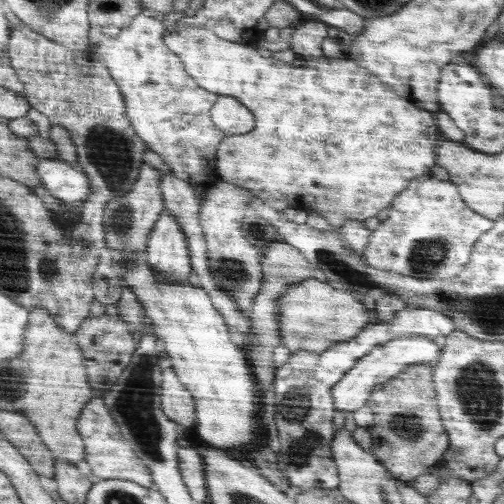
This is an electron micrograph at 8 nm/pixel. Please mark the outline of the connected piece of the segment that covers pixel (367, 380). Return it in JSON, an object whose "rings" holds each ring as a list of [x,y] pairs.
{"rings":[[[422,336],[399,337],[384,345],[378,345],[371,353],[366,354],[366,357],[359,360],[357,365],[349,373],[346,373],[330,391],[330,394],[333,394],[334,404],[339,411],[345,414],[354,412],[370,402],[371,394],[374,392],[376,385],[386,384],[388,380],[400,374],[408,366],[414,366],[414,364],[433,366],[438,362],[438,358],[442,354],[442,348],[444,348],[442,338],[432,340]]]}

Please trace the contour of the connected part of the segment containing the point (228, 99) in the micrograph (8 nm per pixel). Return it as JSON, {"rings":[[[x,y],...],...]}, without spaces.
{"rings":[[[222,95],[212,108],[214,126],[228,135],[246,134],[254,129],[253,112],[236,97]]]}

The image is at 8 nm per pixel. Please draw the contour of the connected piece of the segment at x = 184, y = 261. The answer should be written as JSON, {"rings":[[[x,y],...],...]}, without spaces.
{"rings":[[[163,211],[153,232],[149,237],[147,249],[144,252],[148,265],[157,270],[159,276],[169,280],[187,282],[192,272],[192,259],[189,255],[188,238],[177,218]]]}

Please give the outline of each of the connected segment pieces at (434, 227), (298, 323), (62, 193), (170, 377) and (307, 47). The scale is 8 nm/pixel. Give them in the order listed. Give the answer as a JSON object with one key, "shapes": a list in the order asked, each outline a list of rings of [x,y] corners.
{"shapes":[[[[429,174],[413,178],[406,190],[392,202],[388,218],[370,233],[369,243],[362,252],[366,264],[374,268],[405,274],[414,278],[451,279],[458,276],[462,266],[472,258],[478,238],[493,228],[495,221],[478,214],[461,197],[456,184],[438,180]]],[[[306,279],[302,282],[290,285],[283,295],[277,298],[277,314],[280,320],[280,335],[282,335],[281,346],[286,346],[290,354],[304,351],[320,355],[342,342],[353,341],[364,330],[366,326],[374,322],[370,320],[370,314],[360,304],[352,293],[342,292],[342,289],[333,288],[329,283],[318,279]]],[[[42,159],[37,166],[42,186],[59,201],[82,206],[90,194],[87,174],[82,168],[56,159]]],[[[168,365],[162,373],[161,381],[162,410],[170,420],[186,426],[188,434],[196,424],[196,409],[194,398],[182,384],[178,375]]],[[[308,20],[294,27],[292,50],[296,54],[312,58],[326,58],[322,53],[322,40],[328,36],[326,23]]]]}

